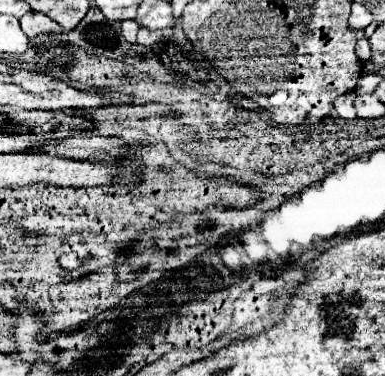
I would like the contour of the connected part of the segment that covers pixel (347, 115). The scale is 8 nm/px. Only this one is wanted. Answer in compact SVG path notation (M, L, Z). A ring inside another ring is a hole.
M336 101L334 103L334 111L338 117L343 119L354 119L356 117L356 110L352 104Z

